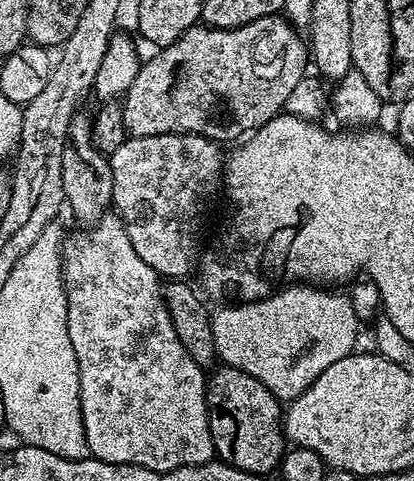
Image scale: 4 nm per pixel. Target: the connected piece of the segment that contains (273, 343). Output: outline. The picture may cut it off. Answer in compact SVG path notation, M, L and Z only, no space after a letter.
M300 282L288 287L292 288L281 287L262 300L232 302L229 308L220 308L211 313L217 357L227 367L242 370L250 374L250 378L258 378L258 382L262 382L262 386L266 386L266 390L273 392L281 402L291 402L298 394L305 392L314 378L318 378L322 370L334 366L338 358L353 355L357 347L356 335L362 328L361 320L354 314L351 299L345 293L343 296L340 290L325 290Z

